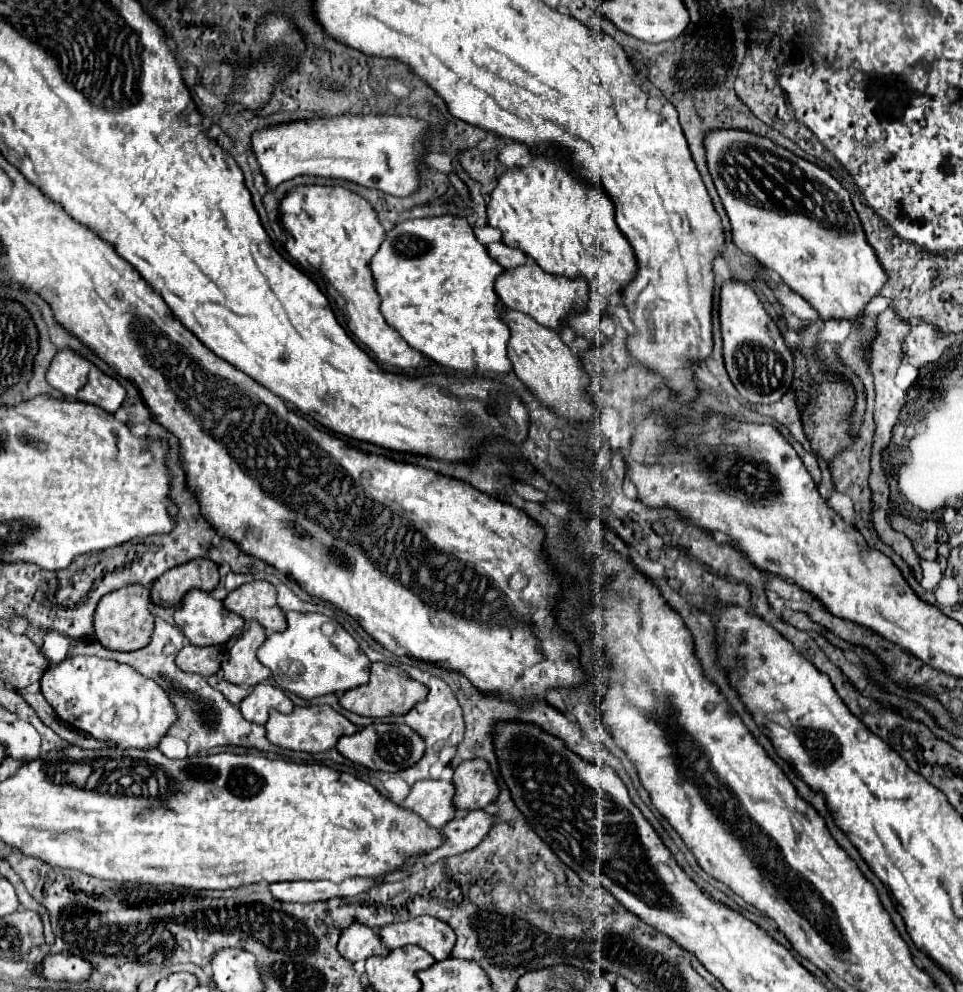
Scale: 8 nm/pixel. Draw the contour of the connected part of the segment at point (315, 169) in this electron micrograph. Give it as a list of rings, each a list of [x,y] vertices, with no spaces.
[[[353,116],[317,118],[259,130],[253,134],[253,154],[261,164],[269,188],[297,176],[341,178],[353,184],[375,188],[391,196],[409,196],[417,190],[419,162],[413,156],[415,142],[421,142],[425,122],[411,116]]]

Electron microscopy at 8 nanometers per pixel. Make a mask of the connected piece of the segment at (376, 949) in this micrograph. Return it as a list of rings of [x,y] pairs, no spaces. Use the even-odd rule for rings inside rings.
[[[351,924],[341,932],[337,950],[349,962],[359,962],[359,960],[367,960],[369,956],[387,954],[387,950],[379,940],[379,934],[363,924]]]

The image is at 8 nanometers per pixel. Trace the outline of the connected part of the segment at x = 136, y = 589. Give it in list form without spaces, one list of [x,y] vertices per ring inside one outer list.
[[[125,586],[101,598],[95,614],[95,636],[97,640],[109,648],[119,652],[131,652],[149,642],[149,634],[153,630],[153,616],[149,612],[149,588],[145,586]]]

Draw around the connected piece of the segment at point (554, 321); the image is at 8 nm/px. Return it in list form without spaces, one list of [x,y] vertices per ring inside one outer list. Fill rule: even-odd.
[[[527,262],[527,266],[505,270],[505,274],[501,274],[501,278],[497,278],[495,282],[495,292],[509,310],[523,312],[533,320],[537,320],[541,326],[547,326],[549,330],[557,330],[557,332],[565,326],[565,322],[573,314],[581,314],[581,310],[585,310],[589,302],[589,286],[585,278],[573,280],[573,278],[549,274],[541,270],[535,262]]]

